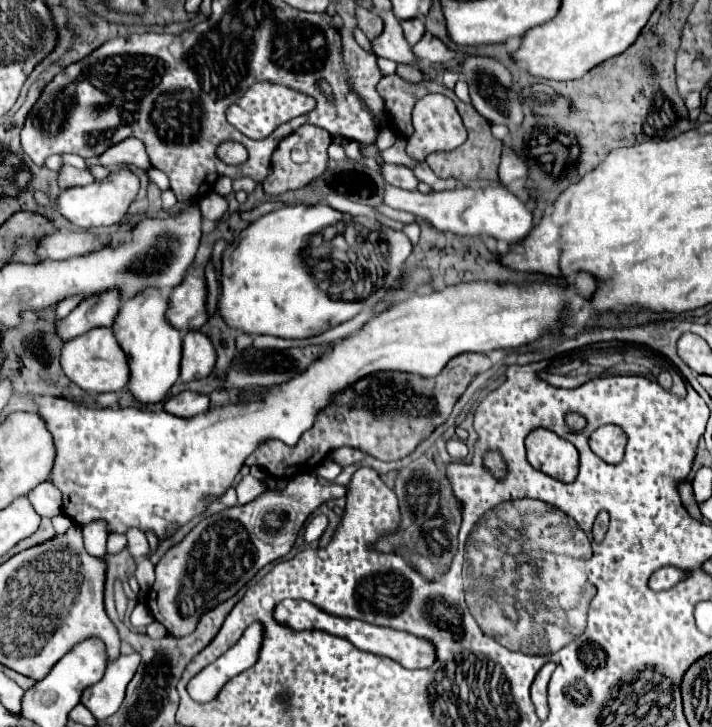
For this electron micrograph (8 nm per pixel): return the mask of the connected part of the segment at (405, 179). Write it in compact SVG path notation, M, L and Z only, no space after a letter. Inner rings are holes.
M382 163L380 165L380 171L382 171L382 177L386 183L394 185L394 187L400 187L400 189L416 189L418 185L418 179L414 177L412 169L408 167L400 167L400 165L386 165Z

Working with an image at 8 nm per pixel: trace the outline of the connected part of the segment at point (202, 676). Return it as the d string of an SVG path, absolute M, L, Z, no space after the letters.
M250 625L246 629L246 635L242 635L242 639L234 647L230 647L228 653L224 653L212 665L202 669L188 683L190 697L198 703L212 701L232 677L240 675L258 661L260 643L262 643L262 627Z

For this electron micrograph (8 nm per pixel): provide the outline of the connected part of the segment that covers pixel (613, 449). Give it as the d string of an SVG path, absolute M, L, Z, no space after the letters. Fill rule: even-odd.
M613 424L601 426L590 435L589 445L602 460L618 465L624 457L626 435L622 435L622 429Z

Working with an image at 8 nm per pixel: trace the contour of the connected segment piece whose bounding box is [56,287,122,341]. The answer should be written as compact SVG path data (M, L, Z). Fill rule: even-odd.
M110 287L110 291L102 291L98 295L90 295L84 299L66 319L58 321L58 335L68 341L76 335L84 335L94 327L110 327L114 317L122 307L122 295L118 287Z

